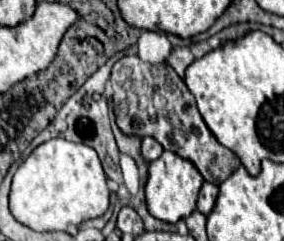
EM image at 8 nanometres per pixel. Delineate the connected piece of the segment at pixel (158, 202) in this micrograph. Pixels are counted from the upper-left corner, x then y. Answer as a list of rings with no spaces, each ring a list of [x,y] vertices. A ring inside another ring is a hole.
[[[162,152],[162,156],[154,160],[148,168],[148,182],[144,186],[148,212],[154,218],[168,224],[176,224],[178,220],[188,218],[196,210],[196,200],[202,184],[204,184],[204,178],[192,162],[176,156],[174,152]]]

